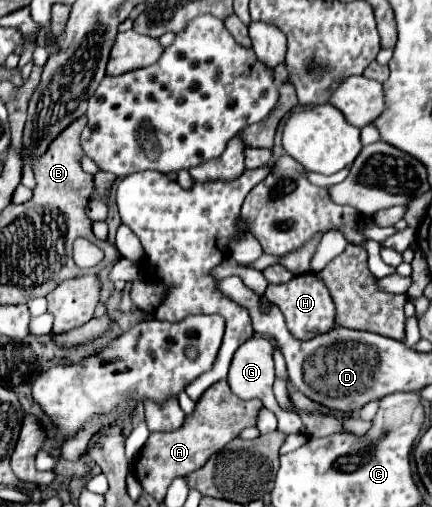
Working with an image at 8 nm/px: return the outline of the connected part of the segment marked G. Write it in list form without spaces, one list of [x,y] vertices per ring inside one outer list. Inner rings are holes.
[[[251,336],[243,342],[233,354],[227,382],[241,400],[259,398],[265,408],[275,414],[281,412],[275,396],[273,396],[273,344],[269,338]]]

